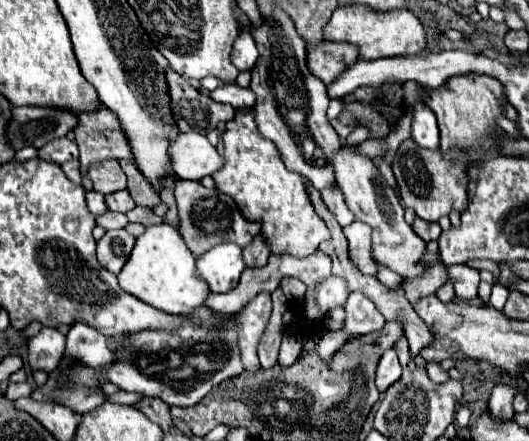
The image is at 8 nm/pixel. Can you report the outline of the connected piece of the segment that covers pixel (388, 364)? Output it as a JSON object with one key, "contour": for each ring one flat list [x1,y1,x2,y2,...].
{"contour":[[389,350,389,352,385,352,381,356,379,366,377,366,377,378,375,378,377,390,383,394,399,378,401,378,401,364,399,364,397,352,395,350]]}

